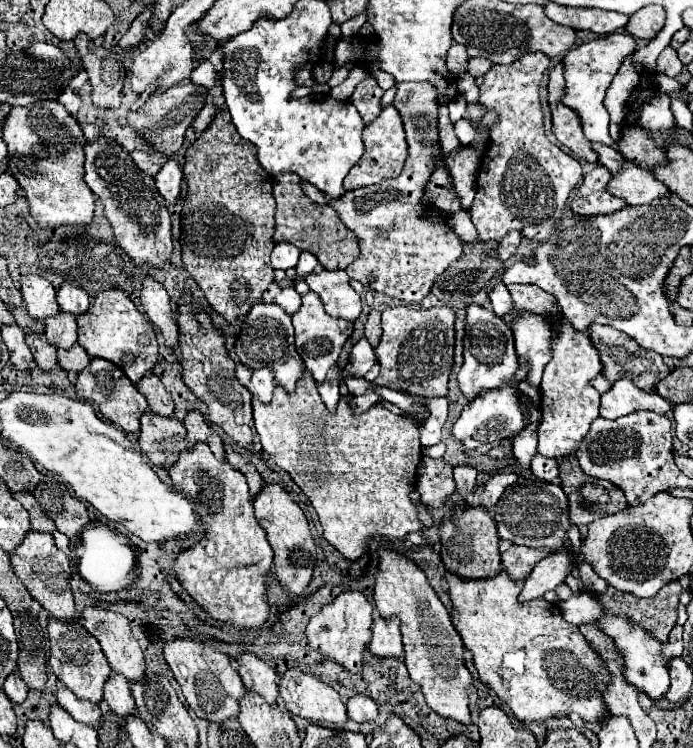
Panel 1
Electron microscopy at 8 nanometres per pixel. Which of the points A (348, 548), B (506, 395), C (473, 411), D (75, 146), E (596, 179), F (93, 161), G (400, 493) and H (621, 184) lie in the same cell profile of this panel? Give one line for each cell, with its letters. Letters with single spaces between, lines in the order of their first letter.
A G
B C
D
E
F
H

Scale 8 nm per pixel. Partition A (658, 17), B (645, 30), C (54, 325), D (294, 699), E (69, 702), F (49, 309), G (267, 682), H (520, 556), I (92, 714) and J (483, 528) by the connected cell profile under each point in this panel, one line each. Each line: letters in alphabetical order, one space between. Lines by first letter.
A B
C
D
E I
F
G
H
J

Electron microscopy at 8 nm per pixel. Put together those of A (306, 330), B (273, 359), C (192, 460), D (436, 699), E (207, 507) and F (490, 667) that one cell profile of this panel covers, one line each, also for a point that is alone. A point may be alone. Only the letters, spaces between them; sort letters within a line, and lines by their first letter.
A
B
C E
D
F

